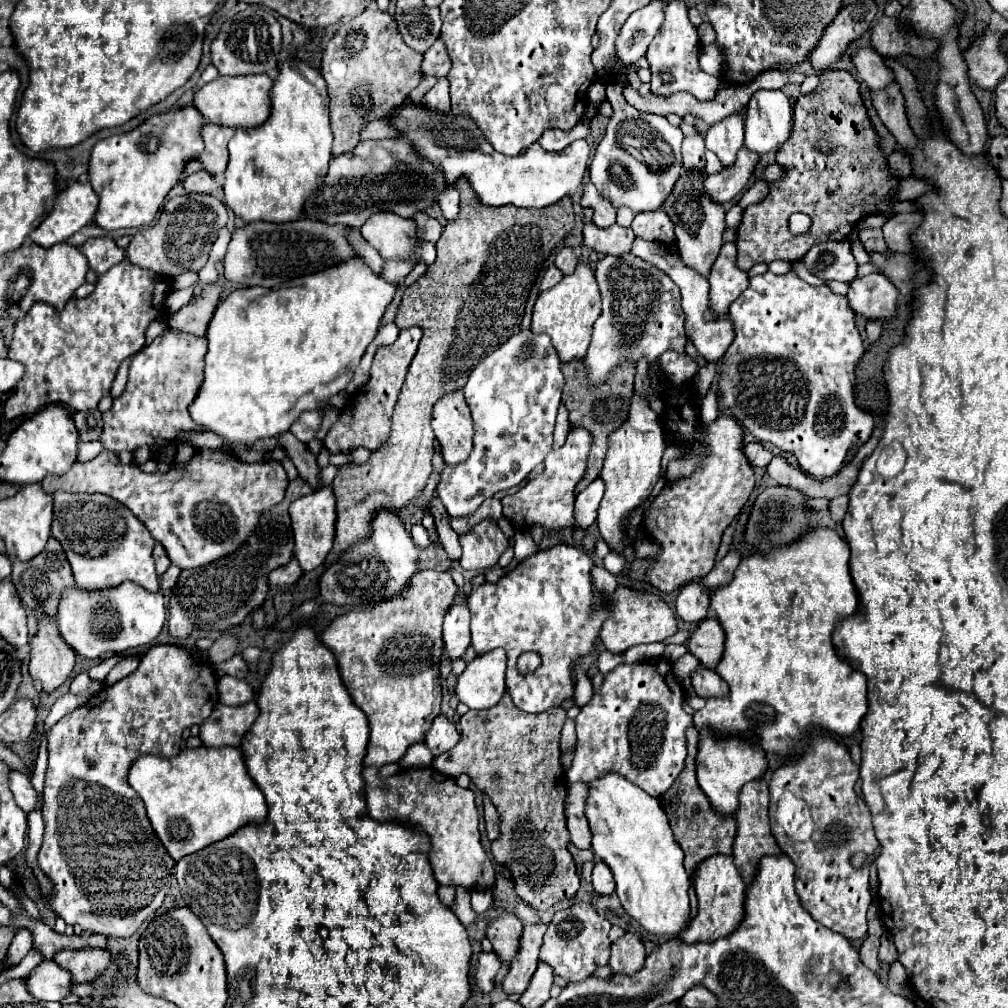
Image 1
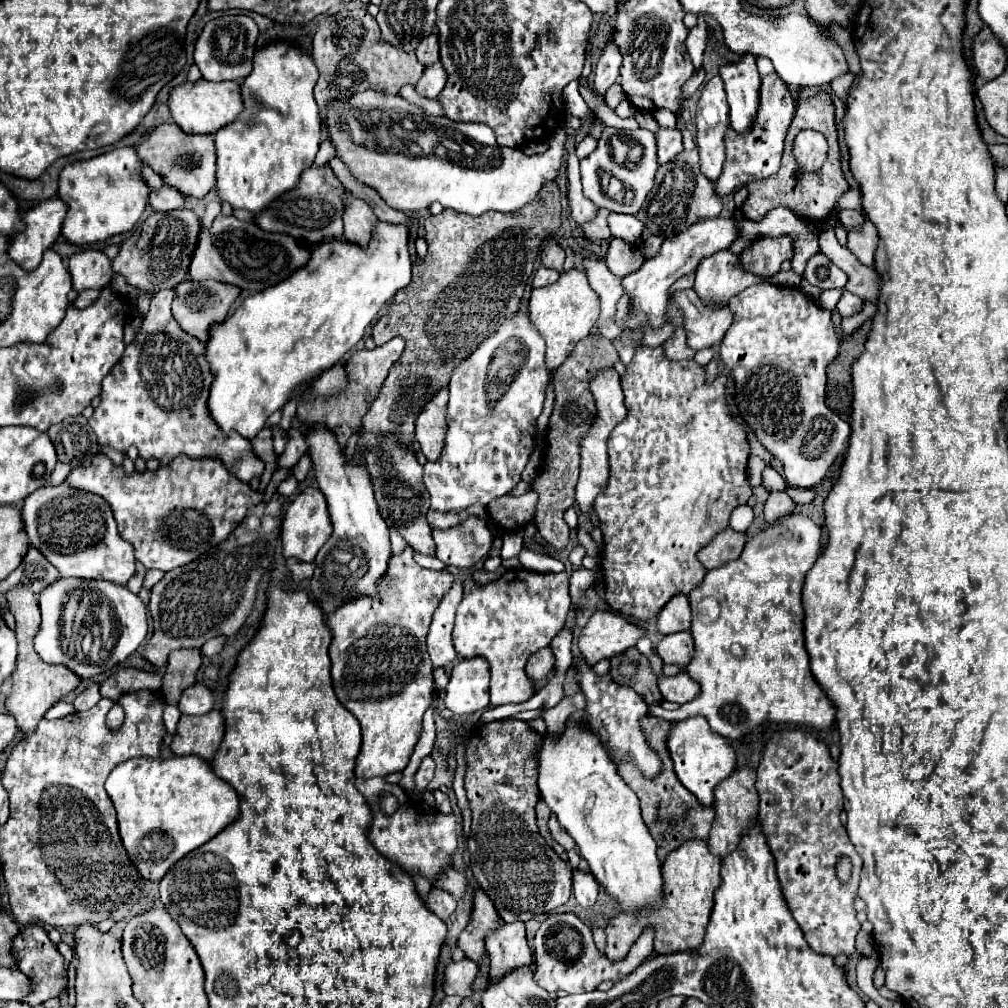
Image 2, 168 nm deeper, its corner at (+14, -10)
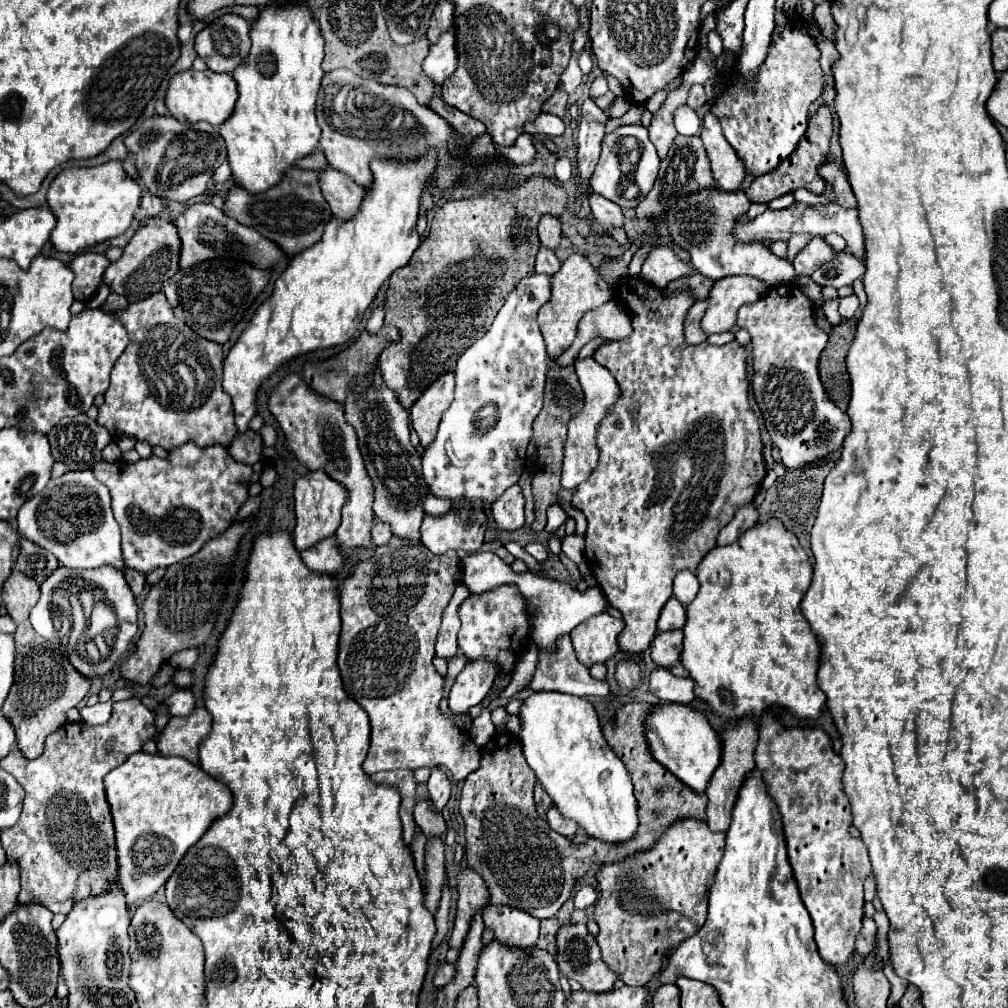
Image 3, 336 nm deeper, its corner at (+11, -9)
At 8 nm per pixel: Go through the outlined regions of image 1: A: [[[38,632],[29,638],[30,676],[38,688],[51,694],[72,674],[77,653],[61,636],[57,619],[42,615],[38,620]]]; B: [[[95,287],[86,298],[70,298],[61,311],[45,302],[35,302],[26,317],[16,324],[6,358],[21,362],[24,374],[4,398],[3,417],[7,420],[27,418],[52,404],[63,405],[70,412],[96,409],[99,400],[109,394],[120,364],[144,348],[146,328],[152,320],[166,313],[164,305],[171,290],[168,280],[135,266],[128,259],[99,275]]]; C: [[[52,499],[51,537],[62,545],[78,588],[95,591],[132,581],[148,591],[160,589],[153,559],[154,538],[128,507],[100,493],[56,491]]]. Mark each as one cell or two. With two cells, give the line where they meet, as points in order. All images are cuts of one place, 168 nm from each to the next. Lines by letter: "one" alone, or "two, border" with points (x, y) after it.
A: one
B: one
C: one

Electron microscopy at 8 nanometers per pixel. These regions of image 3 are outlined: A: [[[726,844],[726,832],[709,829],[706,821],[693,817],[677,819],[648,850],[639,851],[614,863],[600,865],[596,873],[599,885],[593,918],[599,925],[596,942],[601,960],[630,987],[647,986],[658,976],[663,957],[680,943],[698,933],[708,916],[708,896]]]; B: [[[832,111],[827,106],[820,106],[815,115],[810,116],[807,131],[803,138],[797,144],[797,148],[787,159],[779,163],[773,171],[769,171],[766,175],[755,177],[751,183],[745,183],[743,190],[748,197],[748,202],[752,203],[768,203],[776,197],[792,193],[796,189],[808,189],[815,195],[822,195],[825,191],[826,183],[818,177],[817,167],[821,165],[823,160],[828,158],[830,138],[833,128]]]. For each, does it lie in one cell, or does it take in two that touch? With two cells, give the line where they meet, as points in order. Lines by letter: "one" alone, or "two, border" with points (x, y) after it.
A: one
B: one

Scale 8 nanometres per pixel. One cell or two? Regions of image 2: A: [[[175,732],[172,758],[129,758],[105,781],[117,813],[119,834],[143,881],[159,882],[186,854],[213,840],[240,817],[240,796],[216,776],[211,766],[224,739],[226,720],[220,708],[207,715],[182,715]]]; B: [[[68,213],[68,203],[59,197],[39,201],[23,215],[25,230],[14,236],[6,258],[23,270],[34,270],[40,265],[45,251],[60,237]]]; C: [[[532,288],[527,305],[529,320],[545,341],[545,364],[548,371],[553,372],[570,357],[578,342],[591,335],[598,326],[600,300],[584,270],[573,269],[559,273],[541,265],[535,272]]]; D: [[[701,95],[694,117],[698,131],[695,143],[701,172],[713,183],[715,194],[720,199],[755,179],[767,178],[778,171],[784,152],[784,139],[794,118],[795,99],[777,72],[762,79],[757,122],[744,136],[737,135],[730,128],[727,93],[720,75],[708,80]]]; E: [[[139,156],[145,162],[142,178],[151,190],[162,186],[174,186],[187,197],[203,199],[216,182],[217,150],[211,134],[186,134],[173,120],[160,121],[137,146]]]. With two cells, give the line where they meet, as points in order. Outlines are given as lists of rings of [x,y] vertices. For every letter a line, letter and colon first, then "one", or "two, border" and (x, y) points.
A: two, border (174, 755), (195, 754), (210, 763)
B: one
C: two, border (560, 273), (552, 283), (533, 289)
D: two, border (729, 127), (723, 138), (724, 161), (721, 172), (712, 182)
E: two, border (145, 164), (149, 165), (165, 184)

